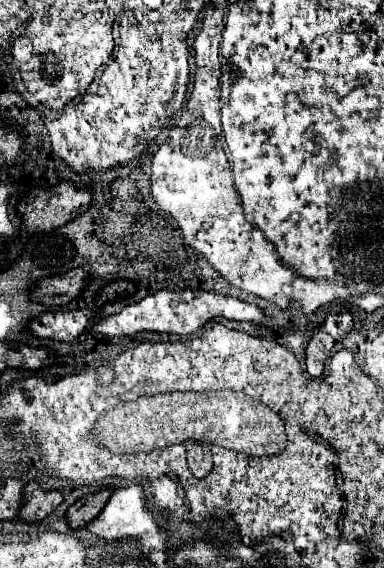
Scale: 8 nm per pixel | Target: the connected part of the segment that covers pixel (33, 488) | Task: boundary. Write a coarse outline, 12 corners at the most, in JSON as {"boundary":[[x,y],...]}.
{"boundary":[[37,481],[23,487],[19,519],[41,521],[63,501],[61,491],[43,491]]}

